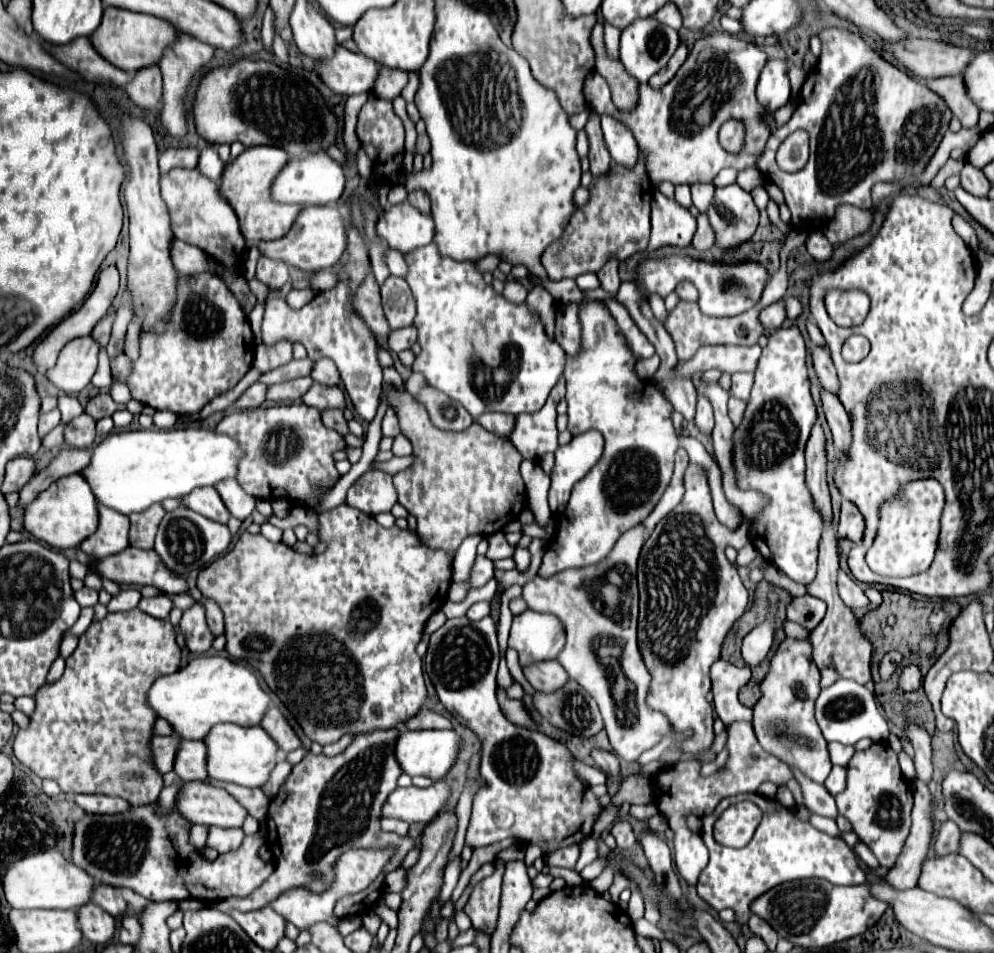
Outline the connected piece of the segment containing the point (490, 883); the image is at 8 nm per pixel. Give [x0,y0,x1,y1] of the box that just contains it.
[463,859,505,933]

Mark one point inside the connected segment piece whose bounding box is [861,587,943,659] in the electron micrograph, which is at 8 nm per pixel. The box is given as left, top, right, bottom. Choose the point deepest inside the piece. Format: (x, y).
(912, 614)

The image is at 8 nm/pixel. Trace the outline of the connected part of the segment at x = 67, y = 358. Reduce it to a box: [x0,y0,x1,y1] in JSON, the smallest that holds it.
[45,335,99,393]

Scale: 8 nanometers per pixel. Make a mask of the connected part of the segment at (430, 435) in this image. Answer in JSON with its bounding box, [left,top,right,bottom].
[389,387,527,557]

